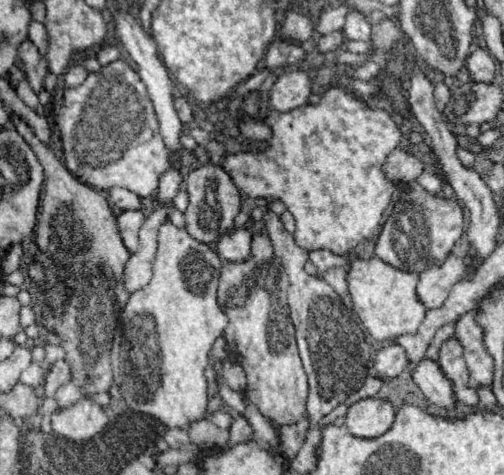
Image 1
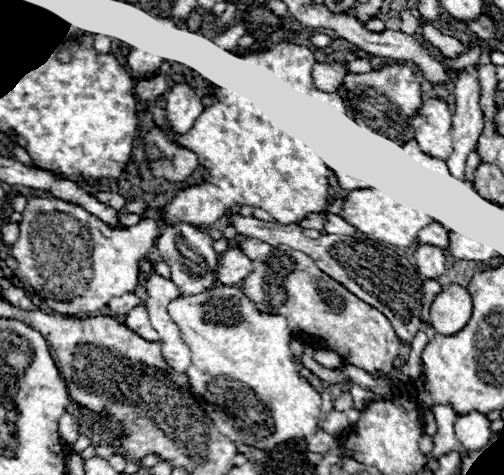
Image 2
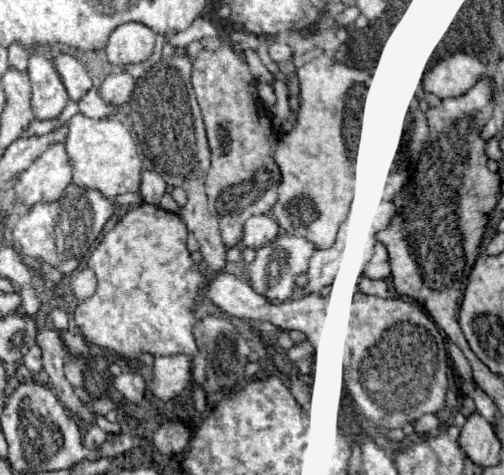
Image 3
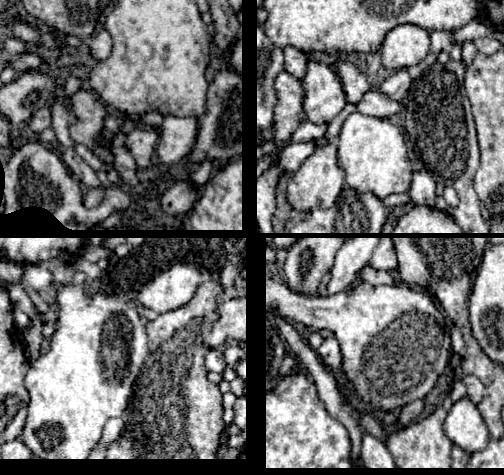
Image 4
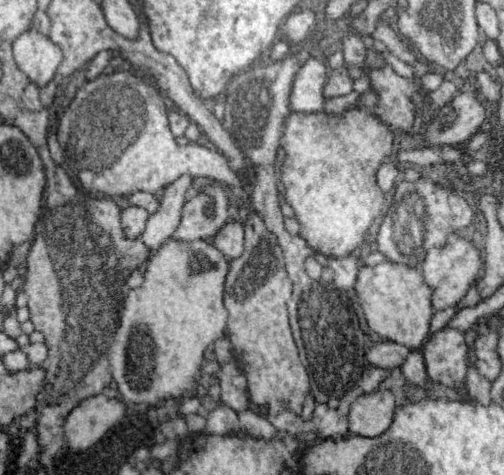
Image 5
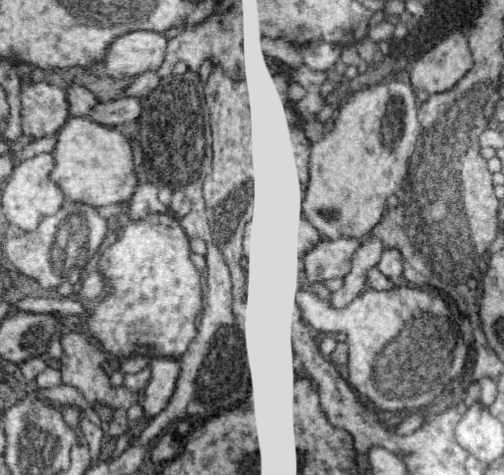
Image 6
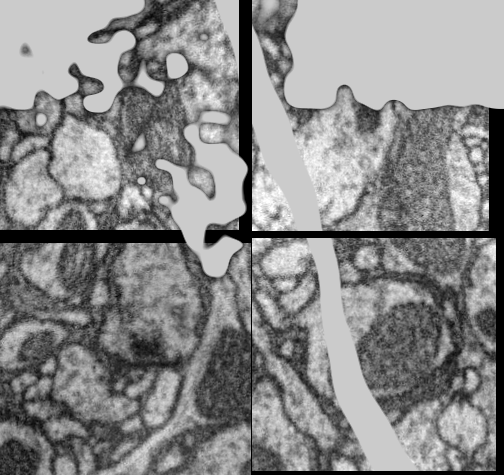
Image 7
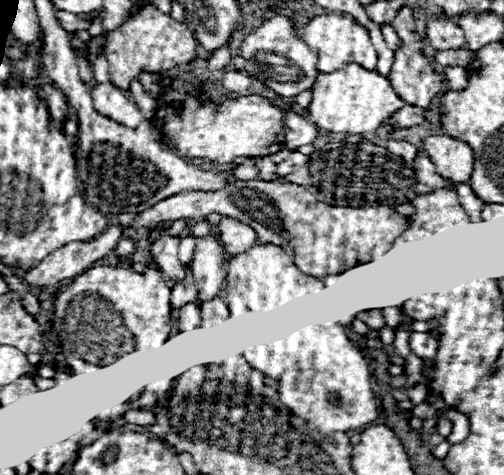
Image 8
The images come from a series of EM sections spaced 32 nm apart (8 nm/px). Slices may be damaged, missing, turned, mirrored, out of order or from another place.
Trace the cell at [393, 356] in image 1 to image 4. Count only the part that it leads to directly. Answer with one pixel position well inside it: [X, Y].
[397, 87]

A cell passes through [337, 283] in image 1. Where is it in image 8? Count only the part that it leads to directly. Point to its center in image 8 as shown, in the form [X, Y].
[299, 132]

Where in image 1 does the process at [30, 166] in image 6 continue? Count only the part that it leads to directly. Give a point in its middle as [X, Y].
[432, 285]

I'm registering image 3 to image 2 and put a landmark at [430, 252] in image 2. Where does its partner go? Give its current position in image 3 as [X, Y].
[105, 98]

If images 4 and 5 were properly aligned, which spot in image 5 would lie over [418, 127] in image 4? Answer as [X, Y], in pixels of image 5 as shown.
[351, 335]

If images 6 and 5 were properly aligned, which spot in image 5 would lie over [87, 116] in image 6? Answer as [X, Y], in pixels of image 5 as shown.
[405, 349]

